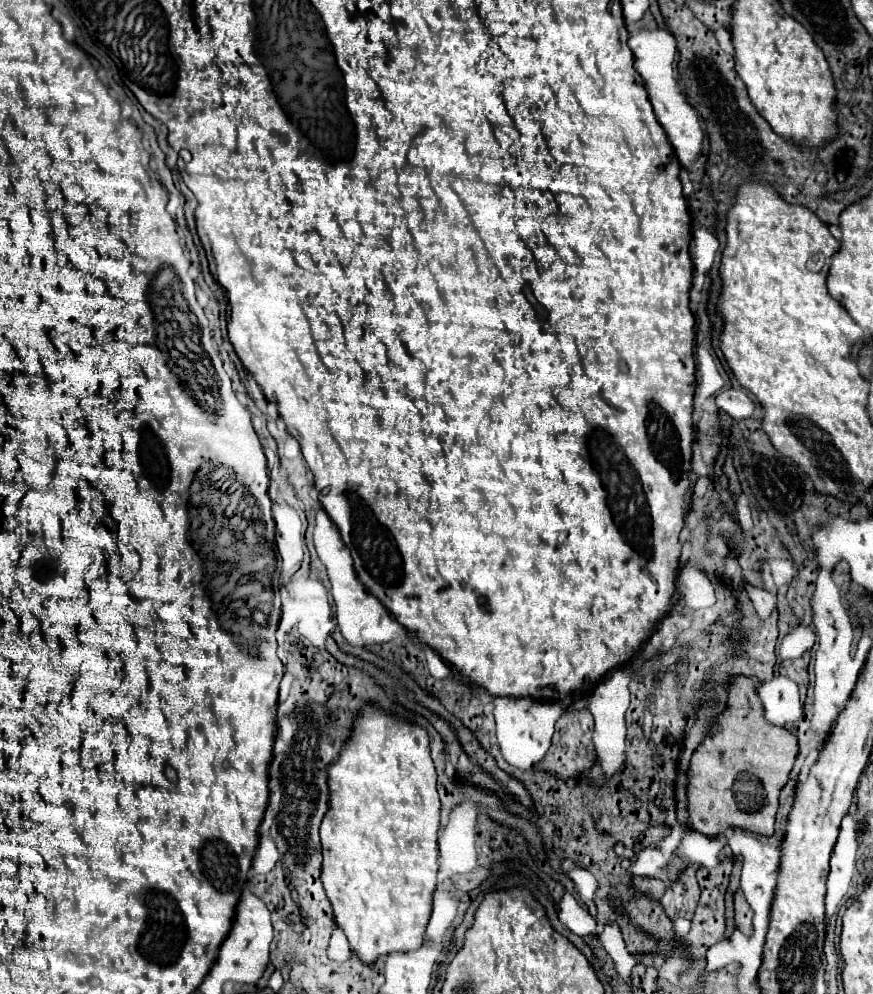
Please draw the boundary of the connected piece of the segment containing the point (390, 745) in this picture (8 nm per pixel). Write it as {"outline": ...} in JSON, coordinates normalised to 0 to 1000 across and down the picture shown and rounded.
{"outline":[[[417,708],[412,712],[412,718],[405,724],[403,736],[399,746],[392,751],[392,757],[383,769],[376,771],[376,793],[378,793],[378,807],[376,807],[376,817],[371,819],[369,831],[367,831],[367,843],[369,843],[369,889],[373,895],[373,901],[380,909],[383,915],[383,926],[387,932],[394,934],[401,954],[412,962],[415,968],[424,970],[428,968],[435,960],[447,960],[447,958],[467,958],[477,956],[486,948],[486,932],[493,926],[495,918],[495,897],[499,893],[499,877],[502,877],[502,831],[504,831],[504,805],[499,797],[499,775],[497,767],[493,763],[493,742],[488,732],[460,724],[451,720],[449,716],[426,708]]]}

